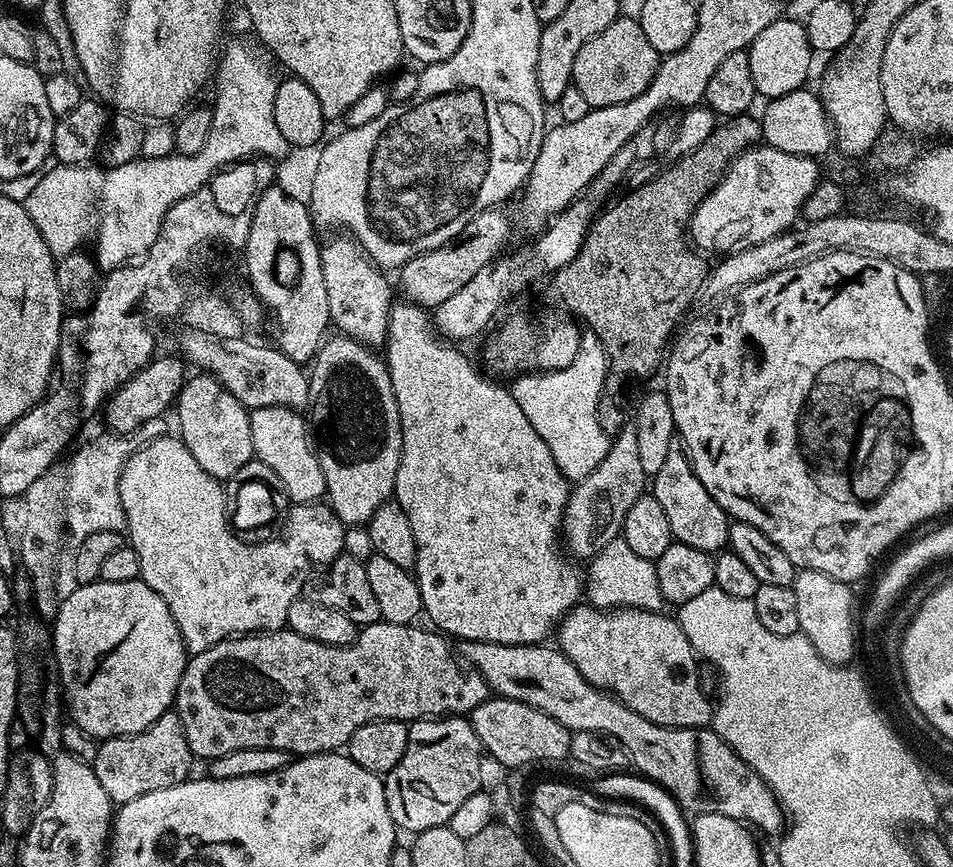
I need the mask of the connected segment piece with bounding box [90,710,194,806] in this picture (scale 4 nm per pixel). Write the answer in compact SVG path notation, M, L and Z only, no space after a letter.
M169 710L158 718L146 730L133 736L116 736L113 740L103 741L96 749L96 757L91 760L102 790L112 799L113 805L119 806L150 790L166 790L166 786L180 784L189 779L194 763L190 746L186 742L186 730L182 730L182 718L174 710Z

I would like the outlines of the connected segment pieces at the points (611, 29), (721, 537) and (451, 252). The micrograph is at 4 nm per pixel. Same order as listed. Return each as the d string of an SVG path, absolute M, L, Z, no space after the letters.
M621 14L602 30L602 34L590 38L590 42L578 50L571 87L577 88L592 108L618 106L618 102L638 98L638 94L650 86L654 74L660 69L661 59L661 53L650 46L639 19L632 17L631 20L627 14Z
M677 435L670 442L670 451L662 461L658 474L651 477L650 494L662 505L662 510L670 522L672 539L677 544L694 546L694 550L702 550L709 554L716 554L727 545L728 526L730 517L727 512L714 502L710 490L702 486L698 474L692 468L684 446L684 439Z
M503 207L487 208L478 214L450 242L430 250L426 254L418 254L410 258L404 267L399 269L400 284L404 287L405 301L419 304L425 310L435 310L446 298L458 294L478 270L492 263L505 251L504 243L508 240L508 216Z

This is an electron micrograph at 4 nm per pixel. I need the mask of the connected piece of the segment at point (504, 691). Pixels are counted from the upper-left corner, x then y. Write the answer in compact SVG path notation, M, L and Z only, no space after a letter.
M470 640L461 643L459 647L459 655L469 665L472 663L471 667L475 671L482 674L489 689L497 697L505 700L517 700L526 706L534 706L538 710L542 710L542 714L550 714L550 718L554 718L554 722L566 726L571 733L594 730L618 738L618 742L622 742L622 746L628 752L631 767L640 776L647 777L659 784L677 801L680 807L689 813L717 812L726 818L734 818L751 826L757 833L759 833L758 831L777 831L776 833L779 833L785 827L786 813L781 808L780 801L770 790L770 786L754 770L750 770L750 766L746 766L746 762L742 762L742 758L738 758L736 751L717 732L712 731L711 727L667 728L642 718L642 714L630 710L611 692L604 692L590 682L586 682L586 678L582 678L582 674L578 674L574 662L570 662L570 658L565 656L556 646L552 646L552 648L548 648L549 646L544 644L502 646L494 642Z

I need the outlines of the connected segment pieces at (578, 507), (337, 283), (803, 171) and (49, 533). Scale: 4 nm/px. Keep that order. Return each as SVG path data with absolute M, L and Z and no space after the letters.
M626 426L609 443L606 458L602 458L602 462L598 462L598 466L594 466L586 478L575 481L569 491L562 525L563 547L580 562L597 556L602 546L610 546L610 542L623 533L630 506L634 506L634 502L638 502L645 492L646 477L642 470L642 457L638 455L636 429Z
M340 234L320 250L322 278L326 286L326 303L330 306L330 324L339 335L357 340L367 348L385 347L394 297L383 271L369 258L355 239Z
M753 146L730 165L720 184L696 208L690 240L701 253L734 253L782 235L801 219L804 204L821 183L820 168L811 156Z
M107 435L82 445L77 452L69 451L23 494L24 533L20 540L18 536L18 560L32 580L34 608L41 617L55 617L60 601L77 588L74 558L78 558L78 546L98 530L125 531L120 475L134 444L127 435Z

